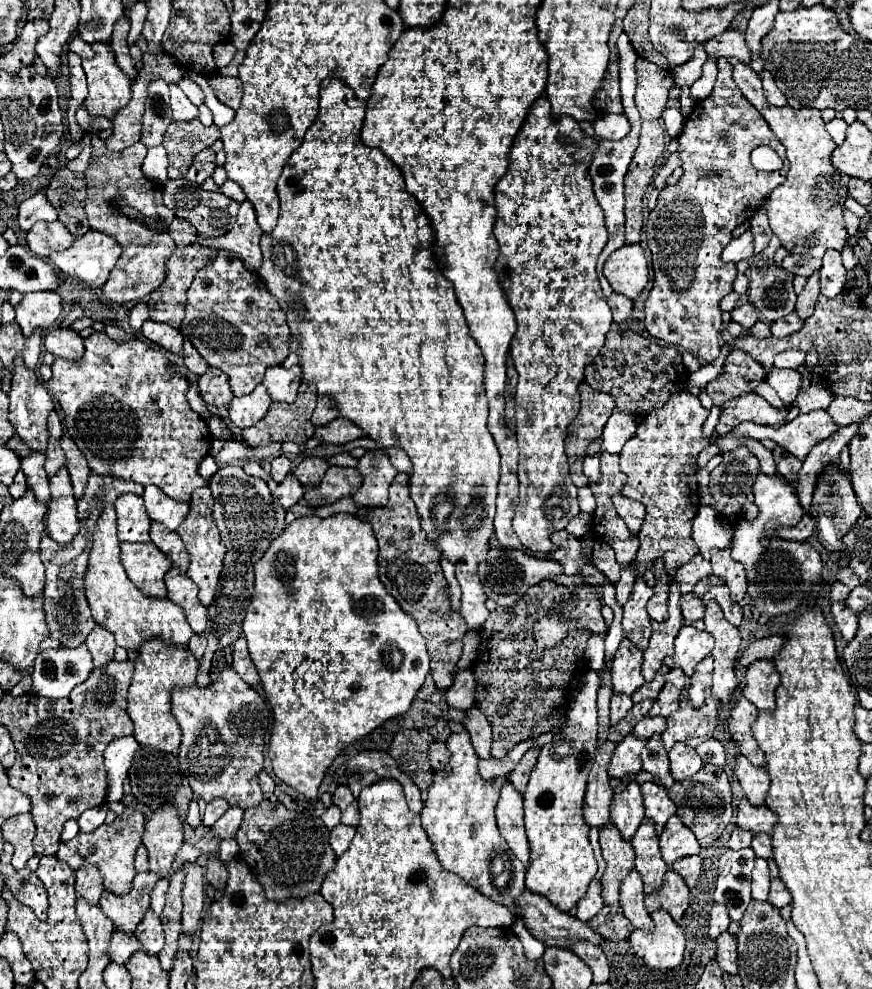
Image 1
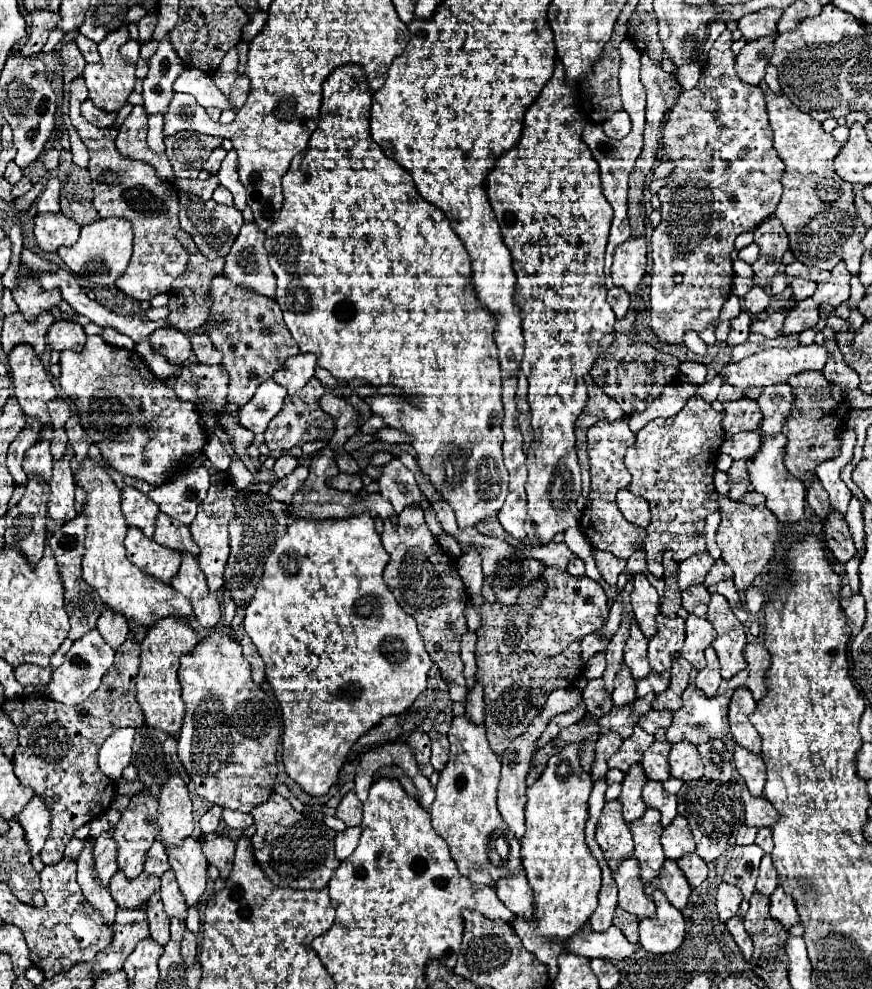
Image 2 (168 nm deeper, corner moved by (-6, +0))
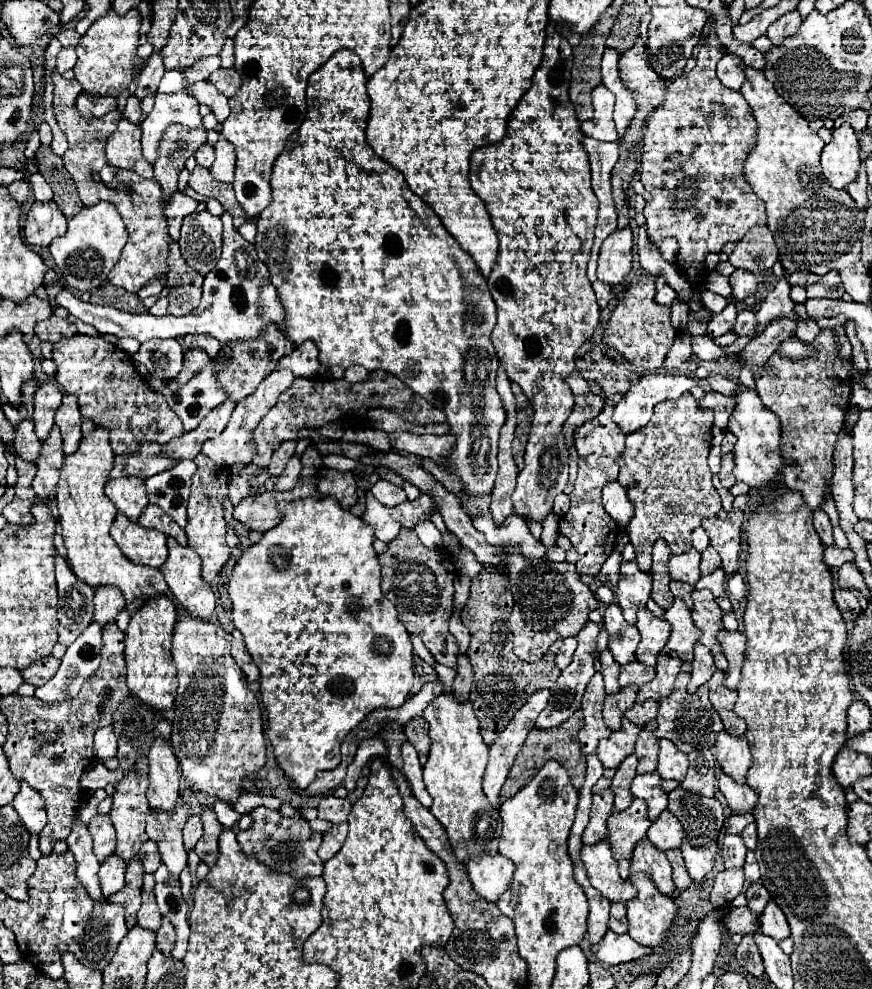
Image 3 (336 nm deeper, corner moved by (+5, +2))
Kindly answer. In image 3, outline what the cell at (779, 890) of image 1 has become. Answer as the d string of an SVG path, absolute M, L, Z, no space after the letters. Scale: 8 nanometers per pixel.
M771 899L761 915L761 933L773 937L775 941L781 941L785 937L789 937L789 925L787 919L783 917L783 911L779 909L779 905L775 905L775 901Z

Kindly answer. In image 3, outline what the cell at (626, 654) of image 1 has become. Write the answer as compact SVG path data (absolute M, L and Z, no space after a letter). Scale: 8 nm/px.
M617 603L609 605L603 613L603 625L609 633L609 651L613 653L613 659L619 665L627 665L631 659L635 659L635 649L639 643L639 631L635 625L629 625Z

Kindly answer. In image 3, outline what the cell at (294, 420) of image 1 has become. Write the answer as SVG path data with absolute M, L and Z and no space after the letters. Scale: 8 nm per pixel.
M371 371L369 379L363 383L347 383L345 379L339 381L323 381L323 379L295 379L291 383L291 389L287 389L283 395L279 395L279 403L269 409L269 413L261 419L261 423L255 427L251 445L255 445L255 457L253 465L267 467L271 461L271 455L283 441L297 441L297 433L301 429L319 429L325 423L337 421L343 415L355 415L363 417L367 409L371 407L389 407L395 409L405 421L427 425L427 423L443 423L445 415L441 409L433 407L429 401L413 393L409 387L399 381L399 377L387 373L387 371Z

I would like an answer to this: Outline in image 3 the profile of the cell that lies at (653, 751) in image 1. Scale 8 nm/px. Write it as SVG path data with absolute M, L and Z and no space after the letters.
M647 723L639 737L637 737L637 759L639 759L639 765L637 765L637 773L643 775L643 773L653 773L657 769L658 753L659 753L659 739L655 737L653 733L655 725L653 723Z

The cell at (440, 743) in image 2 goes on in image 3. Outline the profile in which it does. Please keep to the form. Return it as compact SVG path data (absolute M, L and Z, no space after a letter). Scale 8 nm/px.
M415 717L413 721L407 723L405 727L405 735L409 739L409 743L417 749L419 755L427 755L431 741L429 741L429 723L423 717Z

